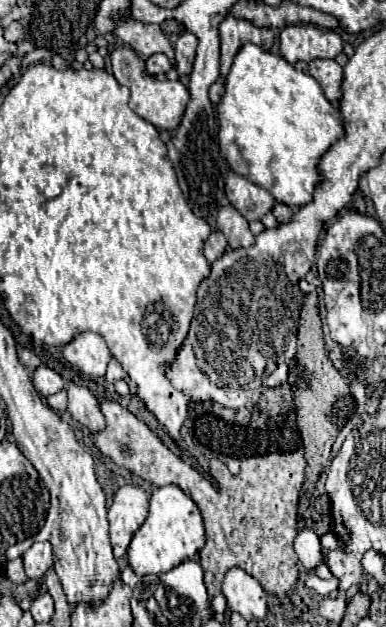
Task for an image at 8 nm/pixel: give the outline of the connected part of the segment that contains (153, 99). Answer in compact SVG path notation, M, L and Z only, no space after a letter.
M117 47L109 53L111 57L111 67L113 67L113 75L121 85L127 85L131 89L131 99L129 99L129 107L143 117L145 121L149 121L151 125L155 125L157 129L165 129L165 131L173 131L179 127L183 111L187 107L189 101L189 91L181 81L159 81L153 79L149 75L145 75L145 61L131 49L131 47Z

